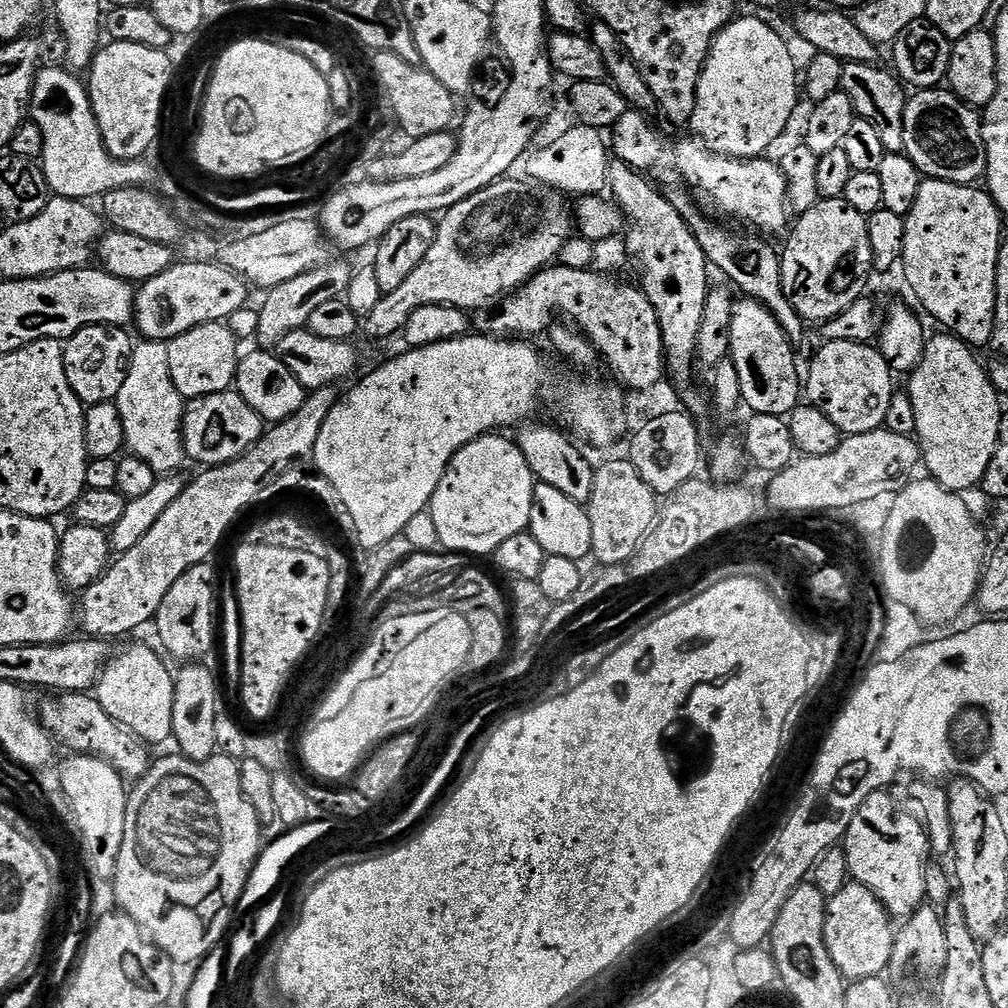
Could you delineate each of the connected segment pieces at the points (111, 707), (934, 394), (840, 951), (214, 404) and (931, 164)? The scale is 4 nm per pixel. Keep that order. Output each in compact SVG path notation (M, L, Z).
M132 644L121 652L119 649L104 667L94 689L96 701L102 706L102 710L106 710L106 714L110 714L114 722L126 726L126 730L130 730L149 746L160 744L163 740L172 740L176 689L173 669L164 665L165 657L153 648L147 648L144 644Z
M932 334L927 337L921 361L907 377L906 390L910 394L910 402L914 402L915 439L920 445L923 467L928 467L927 475L946 490L964 494L967 488L975 484L977 487L983 481L986 466L990 466L990 458L994 458L994 450L1000 444L1002 397L992 385L989 369L976 361L977 353L957 336L940 335L944 336Z
M849 882L838 890L838 894L827 897L824 910L824 937L826 946L830 950L830 958L834 966L843 974L845 981L851 982L862 978L874 978L887 973L888 963L894 954L894 942L897 929L894 927L893 917L882 906L882 902L866 886L855 882Z
M235 390L210 394L187 401L184 410L184 453L189 461L197 460L200 466L228 464L253 448L265 431L266 421Z
M947 87L919 89L915 94L909 95L904 111L904 152L925 177L969 186L983 181L988 171L988 159L981 113L968 104L963 104Z

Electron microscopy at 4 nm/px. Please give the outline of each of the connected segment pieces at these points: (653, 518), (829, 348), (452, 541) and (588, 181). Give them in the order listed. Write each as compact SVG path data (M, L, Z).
M631 459L608 460L599 465L594 474L594 494L590 494L587 502L590 518L590 538L592 539L592 556L597 565L621 564L626 562L643 544L649 532L656 527L658 519L658 494L646 482L642 482L642 474L632 465Z
M830 340L821 343L808 372L806 368L806 396L811 404L844 436L866 434L870 430L884 427L886 410L894 391L891 363L883 356L879 347L871 343L859 344L845 340Z
M504 434L479 436L474 442L462 446L462 450L458 450L448 463L446 474L442 474L442 482L438 482L438 490L434 490L432 495L430 511L438 529L441 549L469 557L491 557L496 548L506 542L506 538L514 538L514 534L528 528L537 483L522 450L509 437L507 440Z
M577 123L575 127L566 129L561 136L554 137L545 148L537 147L523 161L522 168L528 171L525 172L527 179L536 180L539 184L550 186L572 198L603 193L608 186L609 141L601 129L582 123Z

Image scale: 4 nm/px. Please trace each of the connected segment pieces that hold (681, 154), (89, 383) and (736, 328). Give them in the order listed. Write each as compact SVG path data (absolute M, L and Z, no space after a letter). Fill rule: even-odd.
M687 139L676 144L676 168L689 189L705 192L718 211L761 233L772 234L768 232L780 232L789 227L788 180L775 159L735 160L733 156L712 152L698 139Z
M95 324L78 330L78 334L71 336L64 344L66 378L70 378L74 394L84 405L115 401L116 395L122 390L134 347L134 339L128 331L127 327L116 328L113 324Z
M737 299L730 342L730 359L738 366L738 382L742 382L743 407L748 407L747 411L752 414L782 417L791 414L802 400L802 372L796 369L797 349L787 340L774 314L756 300Z

